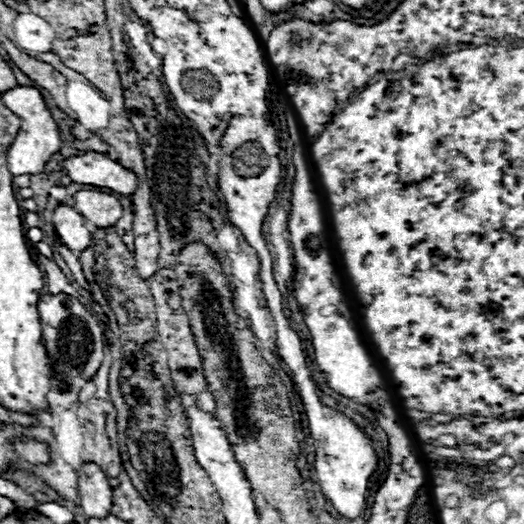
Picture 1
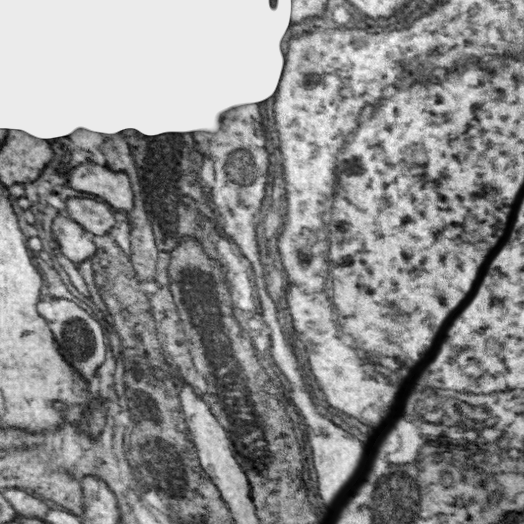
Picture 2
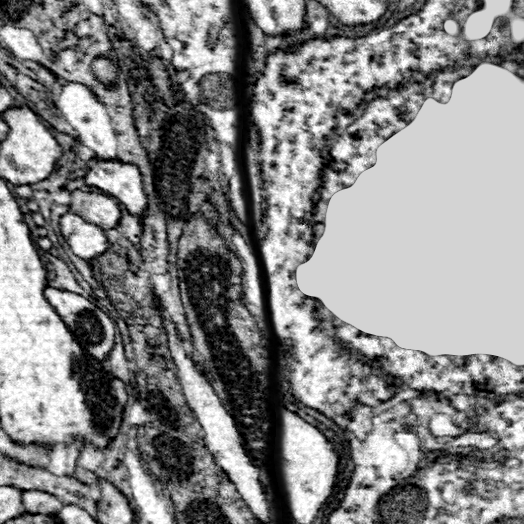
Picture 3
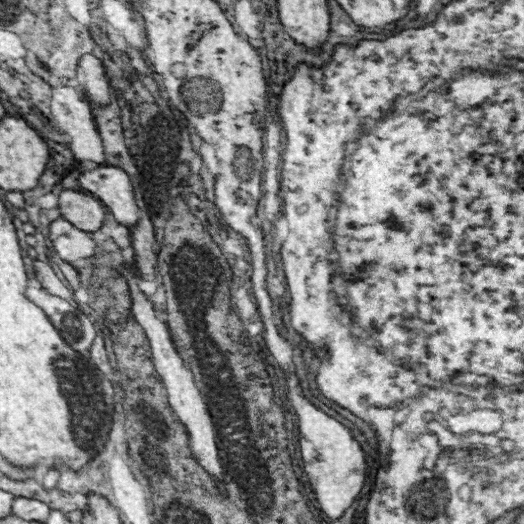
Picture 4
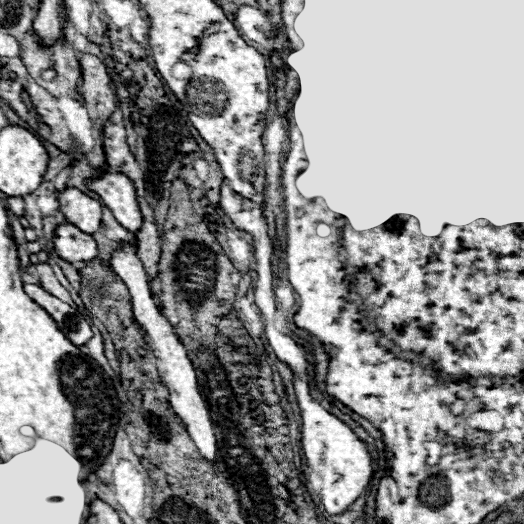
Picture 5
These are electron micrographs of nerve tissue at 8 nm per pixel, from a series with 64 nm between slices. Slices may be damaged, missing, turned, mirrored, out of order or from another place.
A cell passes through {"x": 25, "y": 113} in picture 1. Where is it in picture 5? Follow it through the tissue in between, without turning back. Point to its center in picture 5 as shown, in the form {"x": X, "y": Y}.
{"x": 16, "y": 163}

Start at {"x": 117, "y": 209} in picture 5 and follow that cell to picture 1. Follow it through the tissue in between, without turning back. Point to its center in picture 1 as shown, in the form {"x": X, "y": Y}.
{"x": 94, "y": 168}

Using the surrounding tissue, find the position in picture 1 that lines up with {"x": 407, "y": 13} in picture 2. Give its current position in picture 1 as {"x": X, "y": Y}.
{"x": 390, "y": 12}

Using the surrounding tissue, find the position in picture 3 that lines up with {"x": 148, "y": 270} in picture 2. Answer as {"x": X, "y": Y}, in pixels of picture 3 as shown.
{"x": 157, "y": 264}

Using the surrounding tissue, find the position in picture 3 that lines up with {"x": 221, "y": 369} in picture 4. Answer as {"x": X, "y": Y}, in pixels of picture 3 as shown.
{"x": 238, "y": 366}

